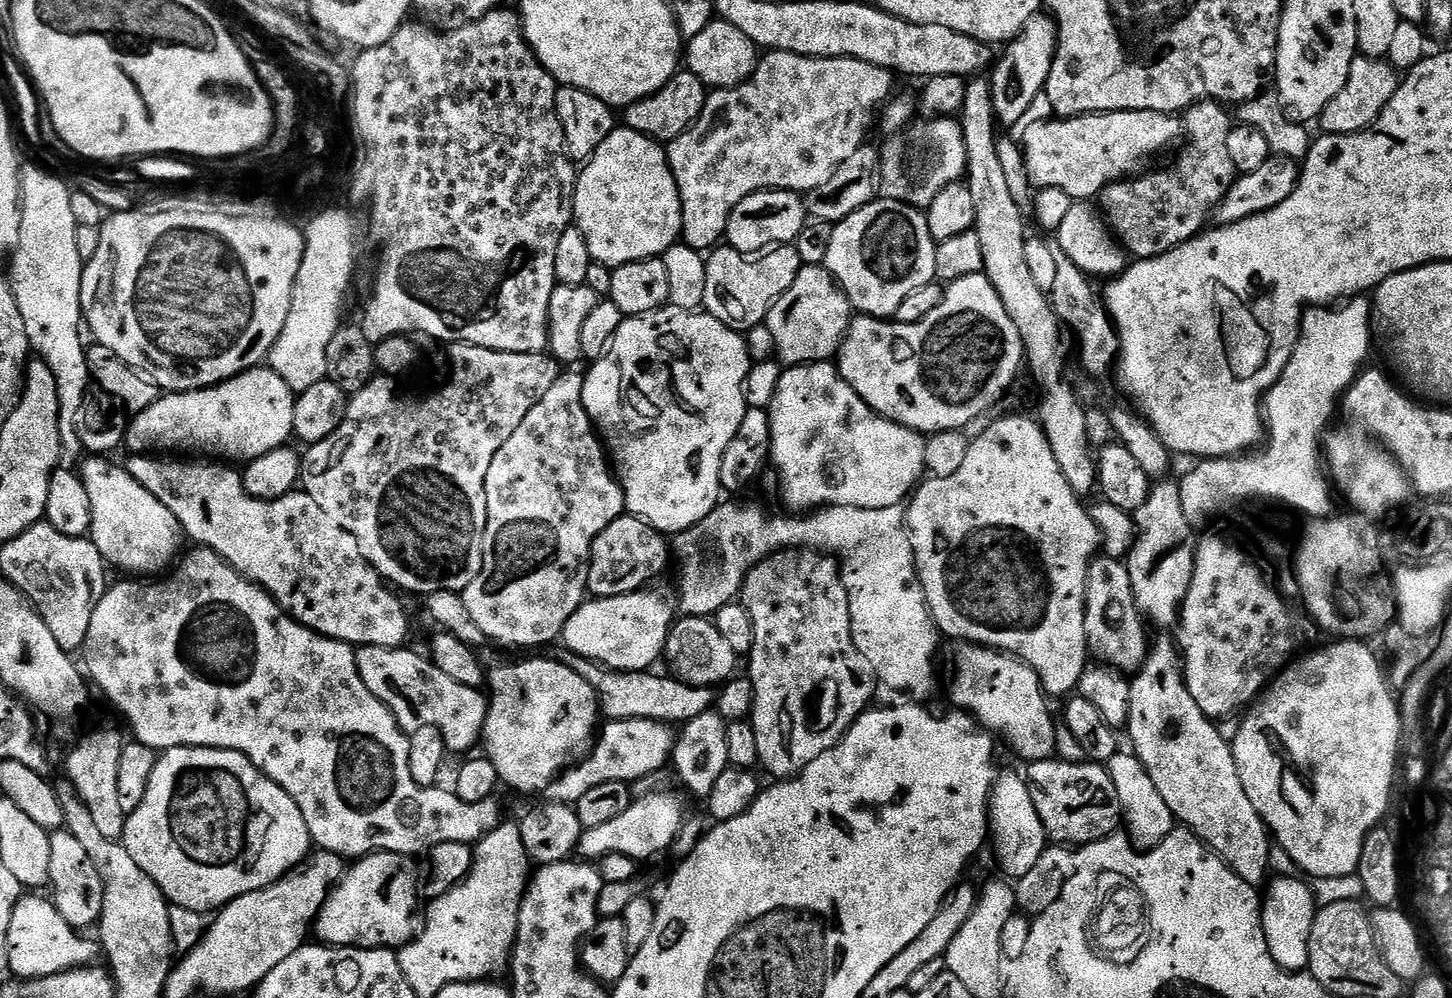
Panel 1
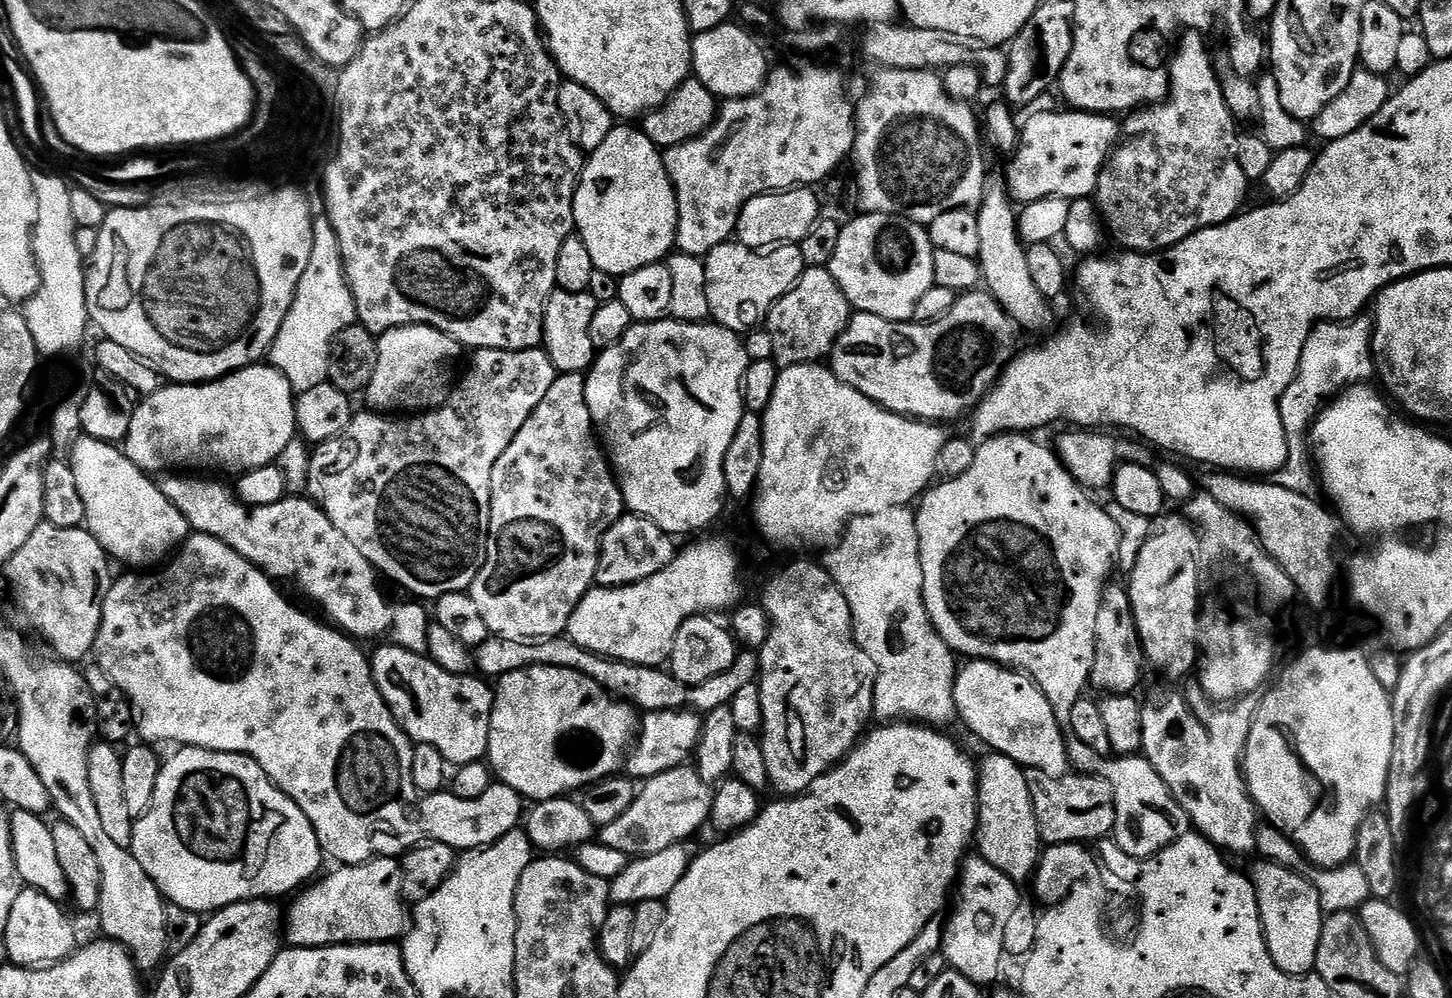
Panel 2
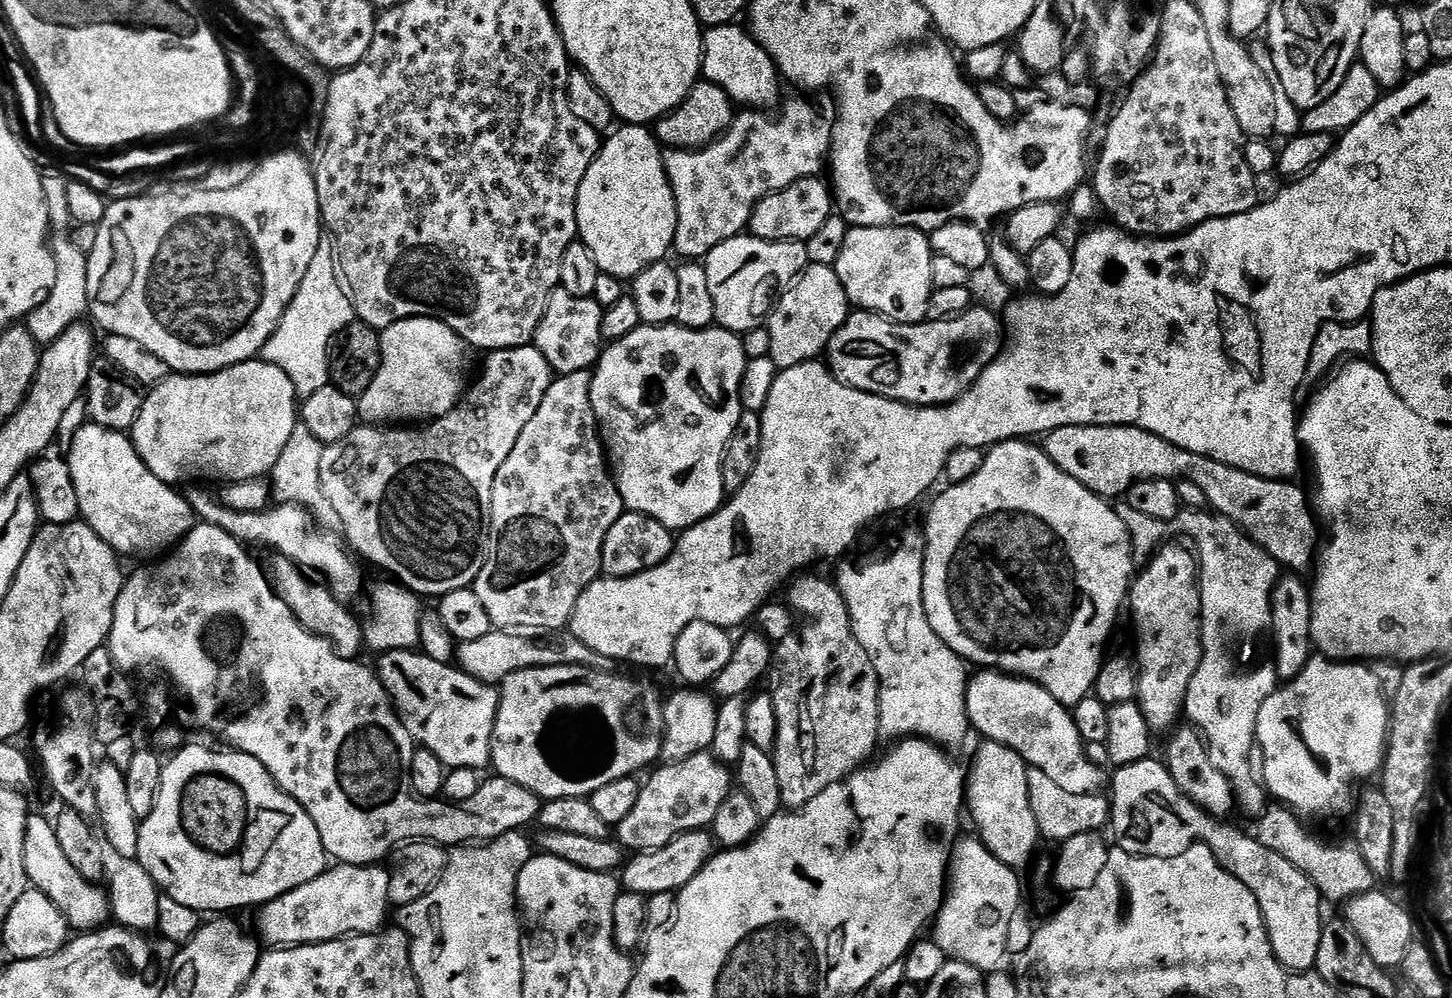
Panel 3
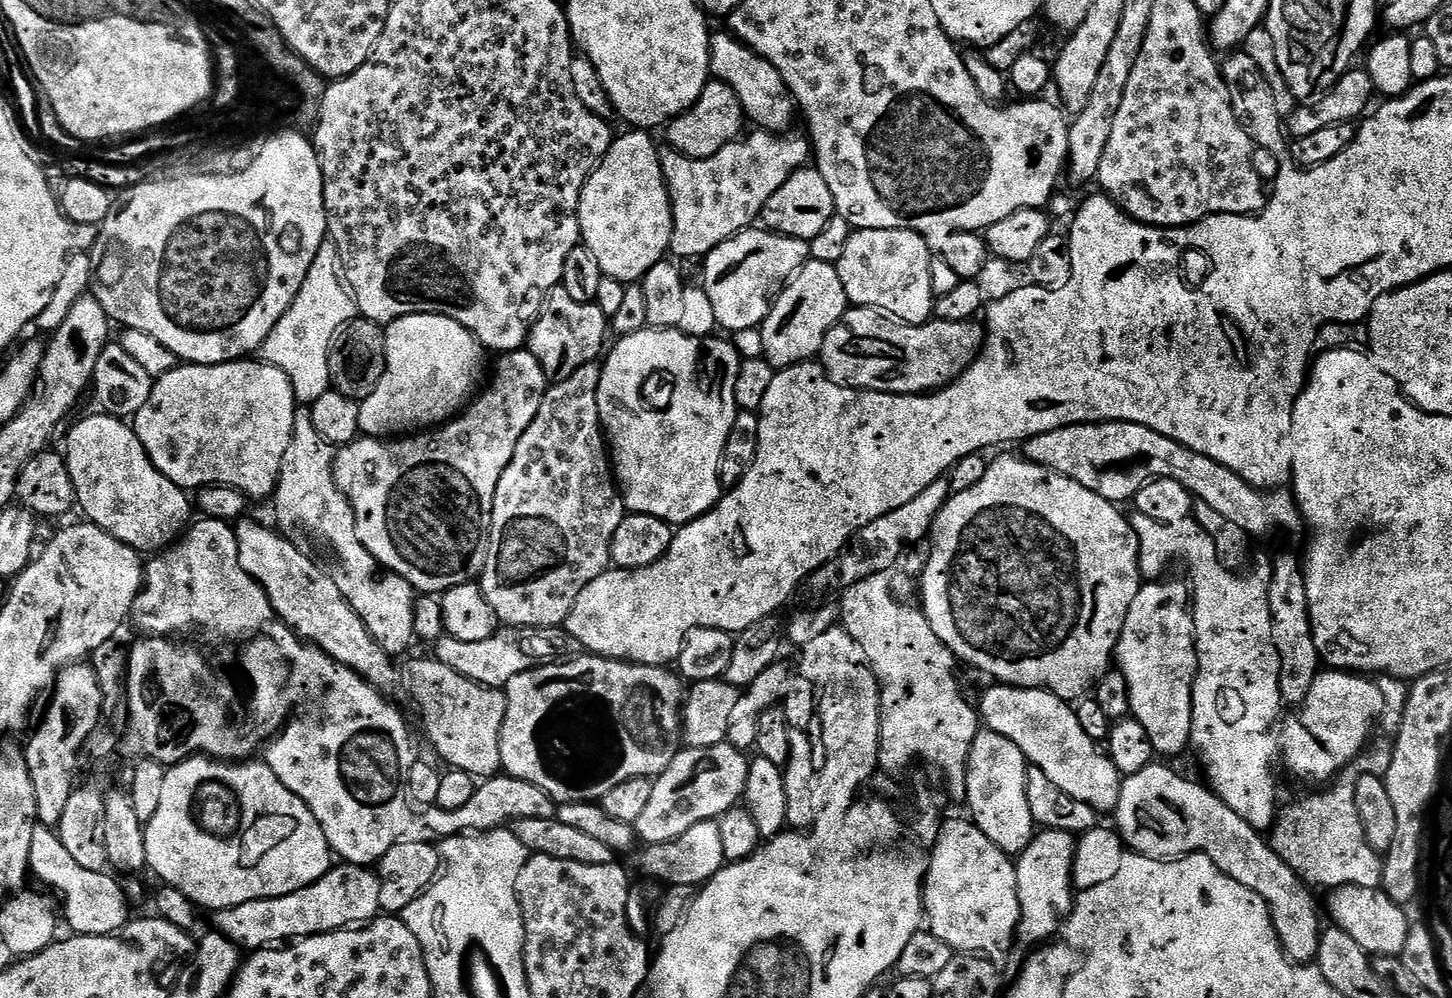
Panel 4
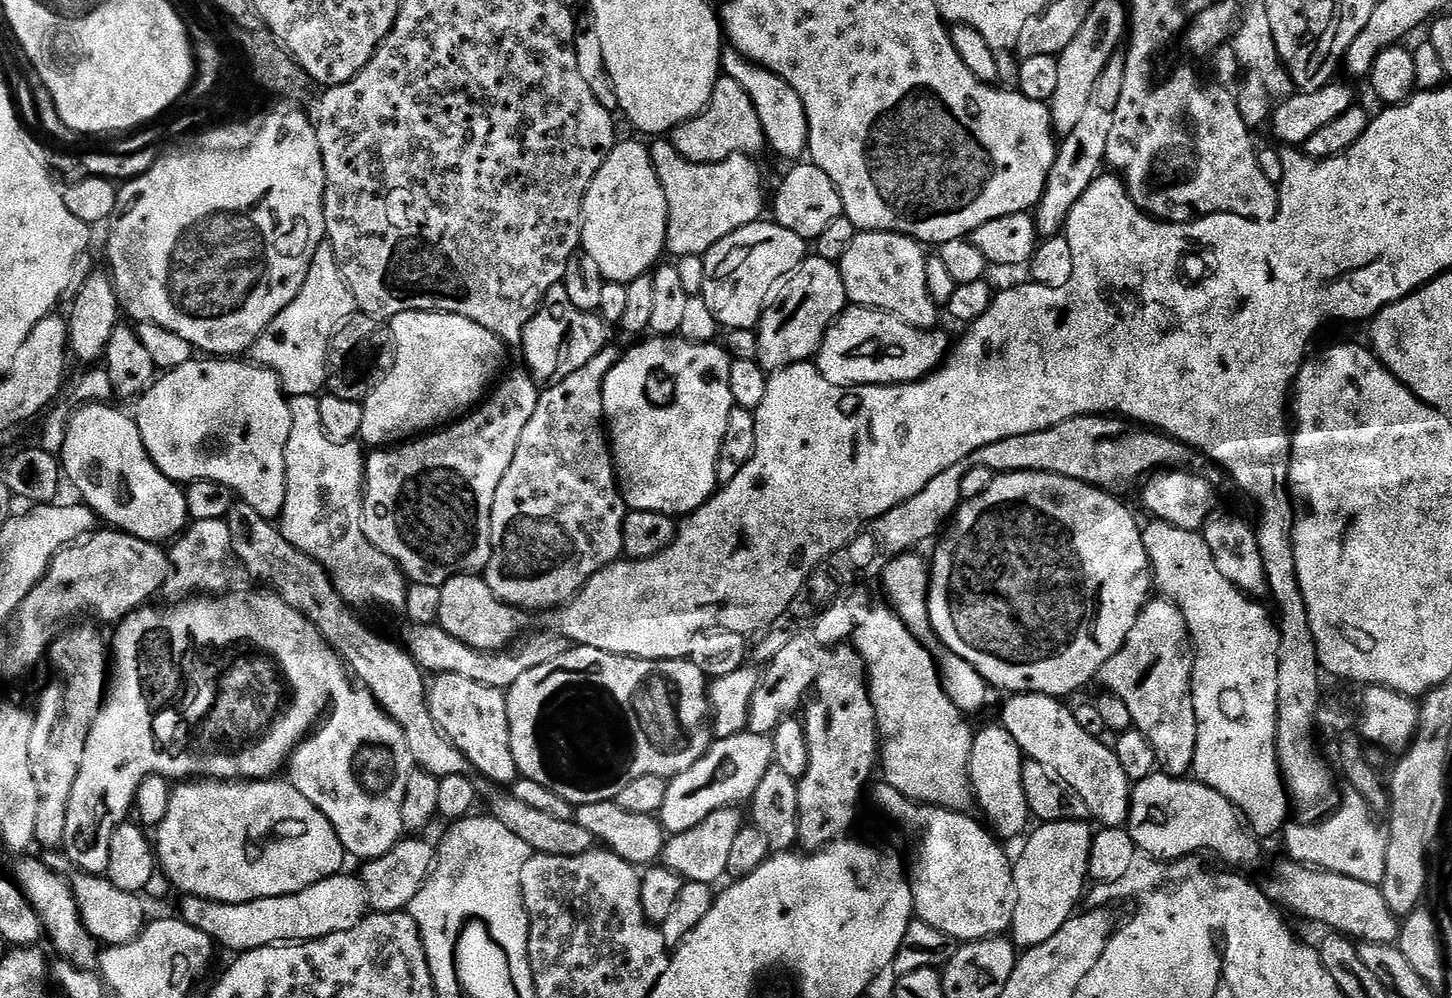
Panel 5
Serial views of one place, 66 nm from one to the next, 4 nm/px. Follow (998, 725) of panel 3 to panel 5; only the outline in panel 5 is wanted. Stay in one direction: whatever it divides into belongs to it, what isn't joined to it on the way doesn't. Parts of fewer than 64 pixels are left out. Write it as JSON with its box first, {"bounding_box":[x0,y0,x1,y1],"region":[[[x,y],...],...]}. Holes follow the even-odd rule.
{"bounding_box":[1002,694,1133,827],"region":[[[1012,694],[1005,700],[1008,701],[1004,704],[1002,725],[1014,736],[1023,755],[1038,762],[1038,766],[1042,766],[1042,770],[1071,795],[1073,792],[1077,796],[1073,797],[1093,816],[1091,819],[1097,825],[1125,827],[1131,810],[1133,785],[1118,763],[1115,751],[1109,745],[1107,748],[1103,739],[1086,734],[1086,730],[1074,722],[1072,708],[1063,708],[1060,705],[1063,703],[1055,696]]]}

